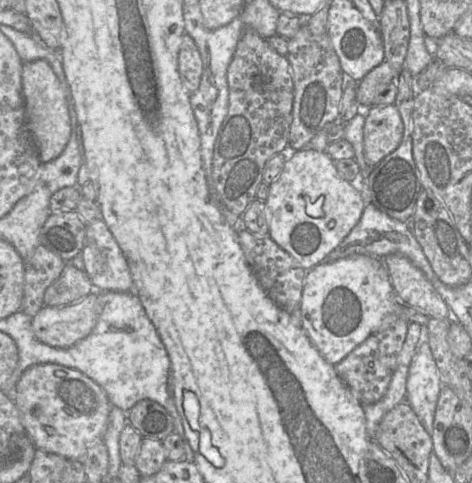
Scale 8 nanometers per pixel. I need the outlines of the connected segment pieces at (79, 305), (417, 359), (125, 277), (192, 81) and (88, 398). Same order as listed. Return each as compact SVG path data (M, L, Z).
M97 291L65 306L43 306L31 319L37 339L49 346L68 348L87 337L96 326Z
M428 344L416 348L406 382L406 401L430 435L442 388L439 369Z
M104 220L87 224L82 255L85 272L96 290L133 291L127 259Z
M187 33L183 35L179 50L178 70L186 90L190 93L197 91L203 74L203 62L194 39Z
M53 363L36 364L22 373L15 386L14 403L19 411L24 433L31 439L36 449L70 460L83 459L93 444L103 442L111 409L105 391L94 380L76 369Z

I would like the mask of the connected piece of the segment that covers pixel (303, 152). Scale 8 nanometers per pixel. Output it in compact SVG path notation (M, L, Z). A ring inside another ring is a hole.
M303 148L294 152L292 156L286 156L286 161L280 175L270 184L269 195L265 201L267 214L268 214L268 224L269 224L269 236L270 238L280 246L284 251L290 254L302 268L305 270L310 270L318 264L323 263L323 260L334 250L344 238L350 233L350 231L356 226L362 216L364 210L364 204L360 192L349 182L344 180L337 172L332 160L326 152L316 151L310 148ZM320 196L324 197L322 215L319 217L312 217L306 213L307 203L315 202Z

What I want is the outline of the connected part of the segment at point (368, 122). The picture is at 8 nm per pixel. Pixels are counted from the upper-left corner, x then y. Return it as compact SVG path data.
M394 104L371 106L364 114L364 155L368 165L374 168L398 148L404 127Z

